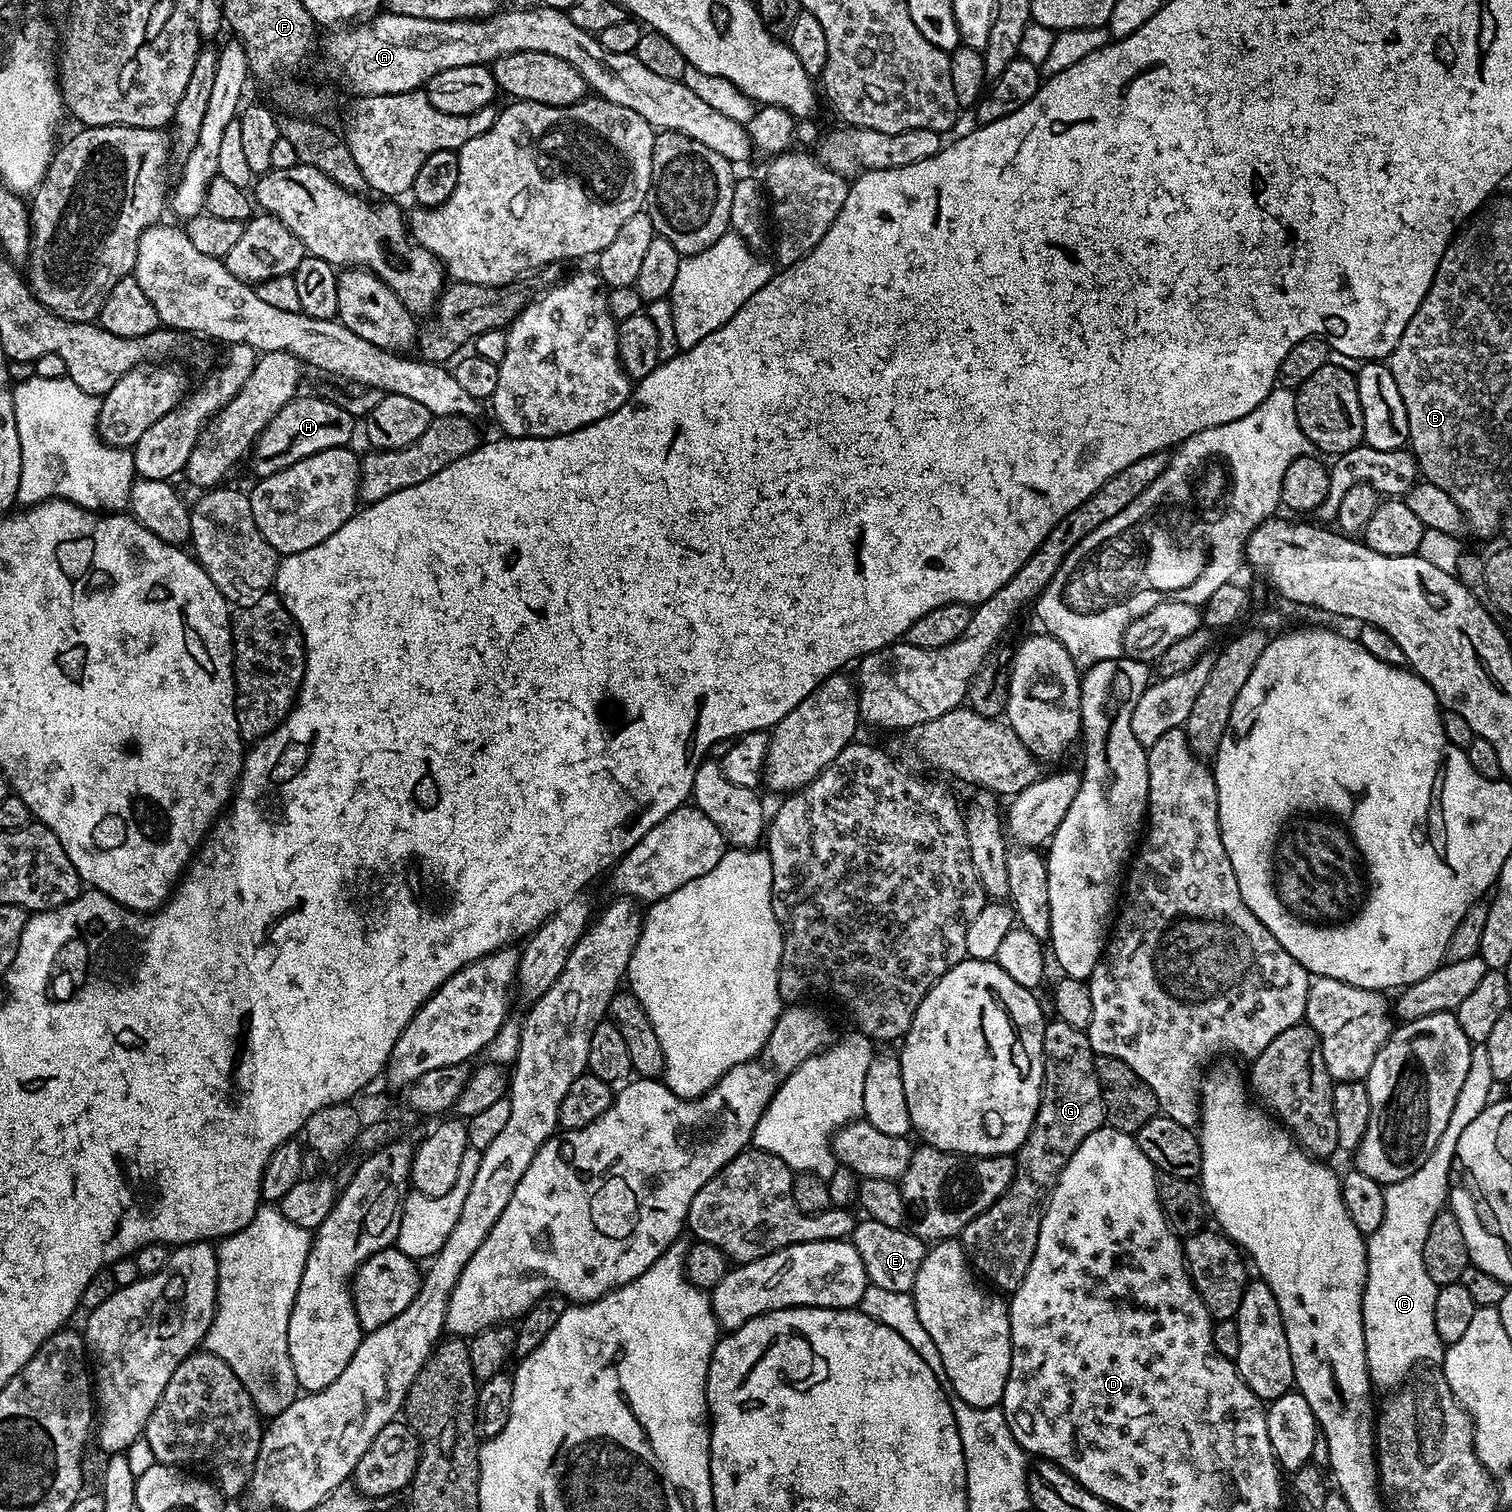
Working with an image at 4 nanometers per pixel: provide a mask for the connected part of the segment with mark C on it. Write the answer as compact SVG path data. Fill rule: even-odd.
M1484 1046L1473 1047L1470 1054L1470 1070L1466 1070L1466 1079L1462 1082L1462 1090L1458 1090L1458 1102L1454 1102L1454 1110L1450 1114L1450 1122L1446 1122L1446 1130L1442 1130L1442 1138L1438 1138L1438 1146L1434 1146L1434 1150L1430 1154L1430 1158L1426 1158L1426 1162L1422 1162L1422 1166L1418 1170L1414 1170L1414 1174L1410 1174L1410 1178L1402 1178L1402 1182L1394 1182L1384 1188L1384 1213L1382 1214L1382 1226L1378 1226L1378 1230L1374 1230L1374 1234L1367 1237L1368 1246L1368 1269L1366 1270L1366 1286L1362 1294L1362 1322L1364 1323L1364 1345L1366 1346L1366 1362L1368 1363L1368 1378L1373 1385L1376 1384L1380 1388L1388 1388L1387 1390L1395 1390L1413 1375L1417 1366L1428 1366L1431 1360L1436 1362L1444 1359L1444 1345L1438 1338L1438 1330L1434 1330L1434 1298L1436 1297L1437 1284L1434 1278L1430 1278L1430 1274L1426 1274L1426 1266L1422 1262L1422 1246L1426 1246L1426 1234L1430 1234L1430 1222L1434 1222L1434 1218L1439 1212L1445 1211L1446 1205L1450 1200L1450 1185L1454 1175L1454 1165L1456 1163L1456 1151L1458 1150L1458 1138L1462 1138L1462 1130L1466 1130L1466 1126L1470 1126L1470 1122L1474 1122L1474 1118L1478 1118L1478 1114L1482 1114L1482 1110L1486 1110L1490 1101L1493 1099L1492 1087L1497 1083L1494 1078L1493 1071L1490 1070L1489 1055Z

